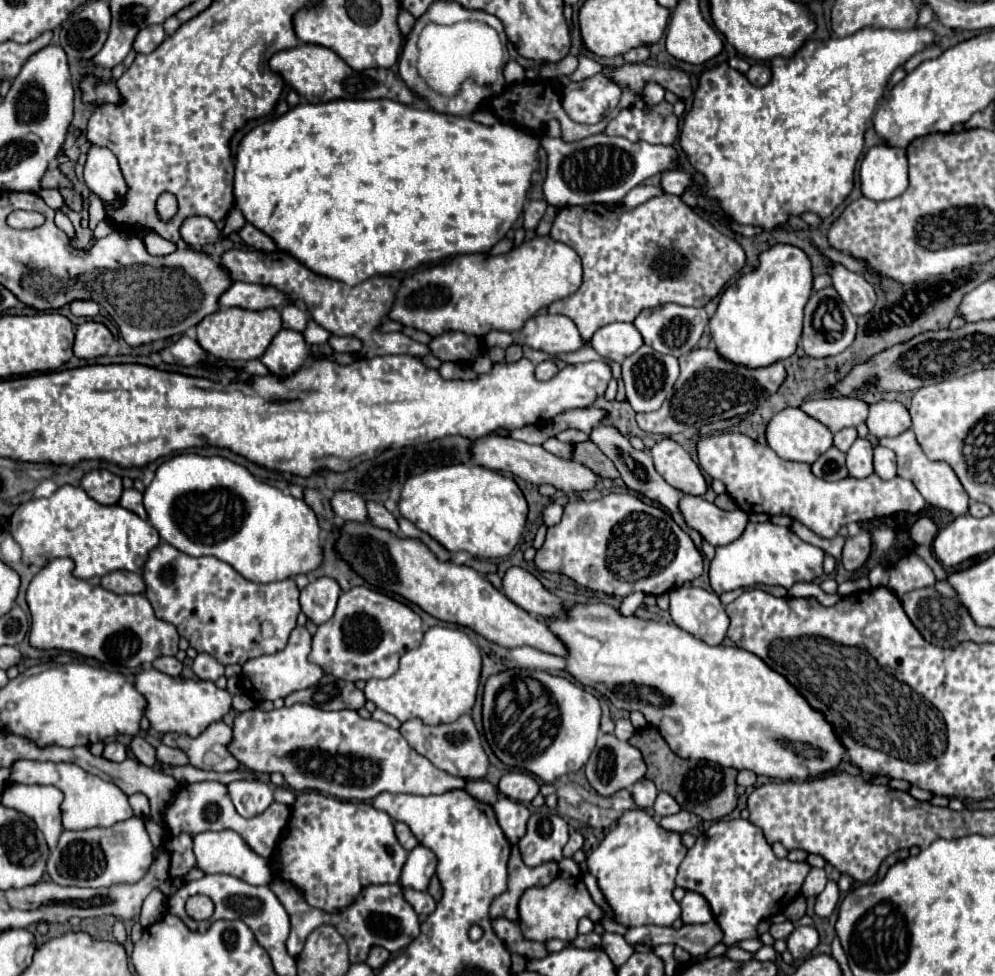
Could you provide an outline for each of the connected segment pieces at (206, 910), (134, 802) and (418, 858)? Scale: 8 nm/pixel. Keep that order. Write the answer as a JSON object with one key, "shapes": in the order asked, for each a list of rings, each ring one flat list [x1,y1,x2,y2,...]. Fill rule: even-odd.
{"shapes":[[[194,895,186,901,186,913,194,919,194,921,204,921,210,919,214,913,214,903,206,899,206,895]],[[130,795,128,801,130,801,130,807,136,817,142,817,142,819,148,817,150,807,148,807,148,799,144,799,144,795]],[[418,845,408,853,408,861,402,869,400,885,412,887,416,891,426,891,434,873,436,873,436,855,428,847]]]}

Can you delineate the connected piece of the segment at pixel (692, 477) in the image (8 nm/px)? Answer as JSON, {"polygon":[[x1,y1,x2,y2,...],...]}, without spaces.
{"polygon":[[662,439,648,449,656,471,676,489,688,495,704,495,708,489,700,467,694,463,690,453,672,439]]}

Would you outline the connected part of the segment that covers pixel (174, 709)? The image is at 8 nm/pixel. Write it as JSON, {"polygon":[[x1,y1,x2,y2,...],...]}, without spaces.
{"polygon":[[144,669,136,675,136,687,146,697,146,717,150,727,160,733,184,733,198,737,210,723,220,721,232,709,232,697,240,693,239,679,230,677,224,689,218,689,212,681,192,681,182,677,170,677,156,669]]}

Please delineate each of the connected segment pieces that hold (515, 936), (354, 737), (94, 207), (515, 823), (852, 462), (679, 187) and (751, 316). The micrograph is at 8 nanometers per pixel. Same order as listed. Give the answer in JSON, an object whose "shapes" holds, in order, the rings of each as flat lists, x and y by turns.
{"shapes":[[[494,919,492,921,492,927,498,935,498,939,512,951,512,953,518,953,526,959,542,959,548,955,546,951,546,945,540,945,540,943,534,943,534,941,528,941,524,939,520,927,516,921,508,921,508,919]],[[296,703,292,707,282,707,282,709,272,709,272,711,260,711,260,709,250,709,250,711,244,711,240,713,236,719,234,719,234,739,230,743,230,751,232,755,236,755,236,759,250,771,254,773,276,773,280,771,286,779,286,783,294,789,294,791,320,791,320,793,326,793,326,795,332,795,332,797,338,797,338,799,346,799,346,801,370,801,374,799,376,795,384,793,384,791,390,791,390,793,414,793,414,795,442,795,446,791,452,791,452,789,464,789,466,781,460,779,460,777,452,777,440,769,436,769,424,755,416,753,408,743,406,739,400,735,400,731,380,723,380,721,374,721,374,719,362,719,356,711,320,711,316,707,310,707,310,705,302,705,302,703]],[[91,192,89,197,89,228,94,230,99,222,101,222,105,217,106,213,102,201]],[[500,797,494,803,494,811,496,811,496,819,504,831,504,835,508,837,510,843,518,843,518,839,524,835,526,831,526,821,530,817,530,811,526,805,512,801,508,797]],[[858,437,852,443,852,447,846,453,846,467,848,467,850,477,856,477,856,479,868,477,874,471,874,467,872,467,872,443,868,439]],[[664,171,662,173,662,181,660,187,666,193,674,193,674,195,682,195,688,187,694,185,694,179,690,173,686,171]],[[774,245,772,249,764,251,760,255,760,267,748,275,742,275,738,283,728,287,720,297,718,309,708,323,712,341,716,345,716,353,722,359,748,369,768,367,780,359,788,359,796,351,796,343,802,331,804,305,810,293,812,293,812,267,804,251,792,245]]]}

